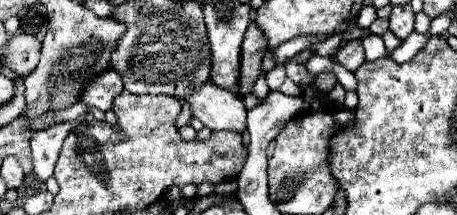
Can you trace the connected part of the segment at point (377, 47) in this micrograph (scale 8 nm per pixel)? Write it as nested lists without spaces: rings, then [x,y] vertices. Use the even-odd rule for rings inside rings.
[[[367,35],[367,37],[361,37],[361,43],[365,47],[365,57],[371,61],[371,59],[379,59],[379,57],[385,56],[385,45],[383,45],[383,39],[379,35]]]

